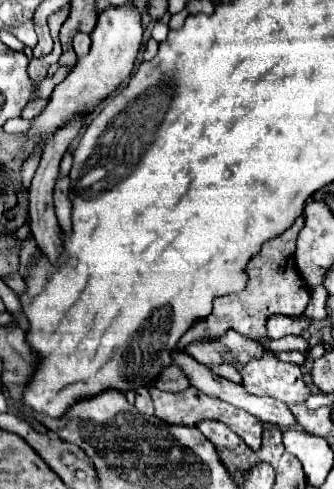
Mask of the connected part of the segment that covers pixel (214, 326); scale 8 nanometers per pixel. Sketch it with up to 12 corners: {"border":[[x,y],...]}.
{"border":[[300,216],[246,266],[246,288],[216,298],[178,342],[232,328],[266,336],[268,316],[310,304],[294,266]]}

